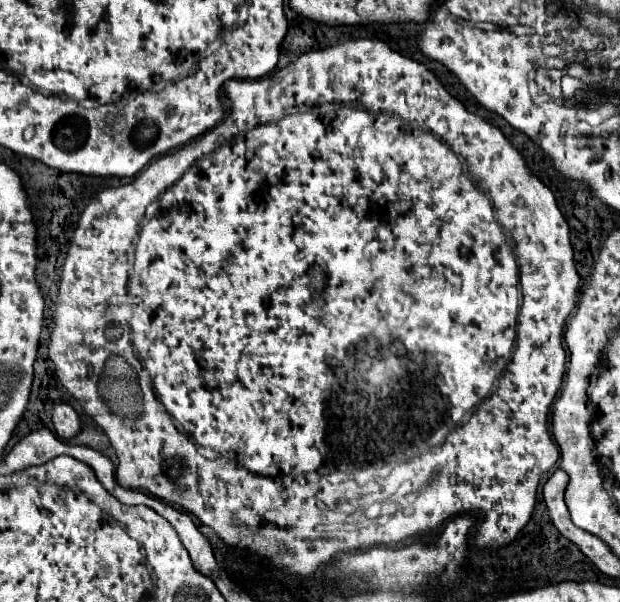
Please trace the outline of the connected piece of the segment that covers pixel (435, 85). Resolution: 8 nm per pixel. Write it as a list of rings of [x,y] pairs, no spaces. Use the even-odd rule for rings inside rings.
[[[357,38],[357,40],[347,40],[347,42],[343,42],[343,44],[333,44],[333,46],[329,46],[329,48],[323,48],[323,50],[311,50],[311,52],[307,52],[307,54],[303,54],[303,56],[299,56],[299,58],[297,58],[297,62],[293,62],[293,64],[289,64],[289,66],[287,66],[287,68],[281,68],[281,70],[277,70],[277,72],[273,72],[273,74],[271,74],[271,76],[265,76],[265,78],[259,78],[259,80],[251,80],[251,82],[249,82],[249,80],[229,80],[229,82],[227,82],[227,84],[225,84],[225,92],[227,92],[227,96],[229,96],[229,100],[231,100],[231,110],[229,110],[229,114],[227,114],[227,116],[225,116],[225,120],[223,120],[223,122],[221,122],[221,124],[217,124],[217,126],[215,126],[215,128],[211,128],[211,130],[207,130],[207,132],[205,132],[205,134],[201,134],[201,136],[197,136],[197,138],[195,138],[195,140],[193,140],[193,142],[187,142],[187,144],[185,144],[185,146],[183,146],[183,148],[179,148],[179,150],[175,150],[175,152],[169,152],[169,154],[165,154],[165,156],[161,156],[161,158],[159,158],[159,160],[153,160],[153,162],[151,162],[151,164],[149,164],[149,166],[147,166],[147,168],[145,168],[145,170],[143,170],[143,172],[141,172],[141,174],[137,174],[137,178],[135,178],[135,180],[133,180],[133,182],[131,182],[131,184],[125,184],[125,186],[119,186],[119,188],[107,188],[107,190],[103,190],[103,192],[98,192],[98,193],[97,193],[97,196],[95,196],[95,198],[93,198],[93,200],[91,200],[91,202],[89,202],[89,204],[87,204],[87,208],[85,208],[85,210],[83,210],[83,214],[81,214],[81,218],[79,218],[79,224],[77,224],[77,228],[75,228],[75,232],[73,232],[73,238],[71,238],[71,244],[69,244],[69,250],[67,250],[67,254],[66,254],[66,257],[65,257],[65,261],[64,261],[64,264],[63,264],[63,266],[62,266],[62,270],[61,270],[61,284],[59,284],[59,308],[57,308],[57,310],[55,310],[55,316],[53,316],[53,322],[51,322],[51,336],[49,336],[49,344],[47,344],[47,352],[49,352],[49,360],[51,360],[51,362],[53,362],[53,364],[55,364],[55,374],[57,374],[57,378],[59,378],[59,382],[61,382],[61,384],[63,384],[63,386],[65,386],[65,388],[67,388],[67,390],[69,390],[69,392],[71,392],[71,394],[73,394],[73,396],[75,396],[75,398],[77,398],[77,400],[79,400],[79,404],[81,404],[81,406],[83,406],[83,410],[85,410],[85,412],[87,412],[87,414],[89,414],[89,416],[91,416],[91,418],[93,418],[93,420],[95,420],[95,422],[97,422],[97,424],[99,424],[99,426],[101,426],[101,428],[103,428],[103,432],[105,432],[105,434],[107,434],[107,436],[109,436],[109,442],[111,442],[111,446],[113,446],[113,448],[115,448],[115,454],[117,454],[117,460],[119,460],[119,464],[117,464],[117,480],[119,480],[119,484],[121,484],[121,486],[127,486],[127,488],[137,488],[137,490],[139,490],[139,488],[141,488],[141,490],[145,490],[145,492],[149,492],[149,494],[153,494],[153,496],[157,496],[157,498],[161,498],[161,500],[167,500],[167,502],[169,502],[169,504],[173,504],[173,506],[177,506],[177,508],[183,508],[183,510],[187,510],[187,512],[191,512],[191,514],[195,514],[195,516],[197,516],[197,518],[199,518],[199,520],[201,520],[201,522],[203,522],[203,524],[205,524],[205,526],[213,526],[213,524],[211,524],[211,522],[213,522],[213,520],[215,520],[215,532],[217,532],[217,534],[219,534],[219,536],[221,536],[221,538],[223,538],[223,542],[227,542],[227,544],[231,544],[231,546],[233,546],[233,544],[235,544],[235,546],[245,546],[245,548],[247,548],[247,550],[253,550],[253,552],[257,552],[257,554],[261,554],[261,556],[263,556],[263,558],[269,558],[269,560],[271,560],[271,562],[273,562],[273,564],[275,564],[275,566],[277,566],[277,568],[279,568],[279,570],[285,570],[285,572],[291,572],[291,574],[297,574],[297,576],[301,576],[301,578],[315,578],[315,574],[317,574],[317,572],[319,572],[319,570],[321,570],[321,568],[323,568],[323,564],[325,564],[325,566],[331,566],[331,564],[333,564],[333,562],[335,562],[335,558],[337,558],[337,556],[339,556],[339,552],[341,552],[341,554],[343,554],[343,552],[351,552],[351,550],[365,550],[365,548],[369,548],[369,546],[377,546],[377,544],[397,544],[397,542],[403,542],[403,540],[409,540],[409,538],[413,538],[413,540],[415,540],[415,538],[417,538],[417,536],[419,536],[419,538],[427,538],[427,536],[435,536],[435,534],[437,534],[437,532],[439,532],[439,530],[441,530],[441,528],[443,528],[443,524],[445,524],[445,522],[447,522],[447,520],[449,520],[449,518],[455,518],[455,516],[463,516],[463,513],[467,513],[467,512],[471,512],[471,516],[477,516],[477,518],[475,518],[475,526],[473,526],[473,532],[471,532],[471,540],[473,540],[473,546],[475,546],[475,548],[479,548],[479,550],[485,550],[485,548],[487,548],[487,550],[499,550],[499,548],[505,548],[505,546],[509,546],[509,544],[511,544],[511,542],[513,542],[513,540],[515,540],[515,538],[517,538],[517,534],[519,534],[519,532],[521,532],[521,530],[523,530],[523,528],[525,528],[525,526],[527,526],[527,522],[529,522],[529,520],[531,520],[531,514],[533,514],[533,508],[535,508],[535,500],[537,500],[537,486],[539,486],[539,480],[541,480],[541,476],[543,476],[543,474],[545,474],[545,472],[549,472],[549,470],[551,470],[551,468],[553,468],[553,466],[555,466],[555,464],[557,464],[557,460],[559,460],[559,448],[557,448],[557,446],[555,446],[555,442],[553,442],[553,438],[551,438],[551,434],[549,434],[549,406],[551,406],[551,404],[553,404],[553,400],[555,400],[555,396],[557,396],[557,392],[559,392],[559,390],[560,390],[560,388],[561,388],[561,385],[562,385],[562,382],[563,382],[563,377],[564,377],[564,374],[565,374],[565,360],[567,360],[567,352],[565,352],[565,348],[563,348],[563,330],[565,330],[565,320],[567,320],[567,316],[569,316],[569,314],[571,314],[571,310],[573,310],[573,308],[575,308],[575,300],[577,300],[577,288],[579,288],[579,280],[581,280],[581,278],[579,278],[579,274],[577,274],[577,268],[575,268],[575,258],[573,258],[573,246],[571,246],[571,238],[569,238],[569,224],[567,224],[567,220],[565,220],[565,218],[563,218],[563,214],[561,214],[561,210],[559,210],[559,208],[557,208],[557,202],[555,202],[555,196],[553,196],[553,192],[551,192],[551,190],[549,190],[549,188],[547,188],[547,186],[545,186],[545,184],[543,184],[543,182],[541,182],[541,180],[539,180],[539,178],[537,178],[537,176],[535,176],[535,174],[533,174],[533,172],[531,172],[531,168],[529,168],[529,166],[527,166],[527,162],[525,162],[525,158],[523,158],[523,156],[521,156],[521,152],[519,152],[519,150],[517,150],[517,148],[515,148],[515,146],[513,146],[513,144],[509,144],[509,140],[507,140],[507,138],[505,138],[505,134],[503,134],[503,132],[501,132],[501,130],[499,130],[499,128],[497,128],[497,126],[493,126],[493,124],[489,124],[489,122],[487,122],[487,120],[483,120],[483,118],[481,118],[481,116],[477,116],[477,114],[473,114],[473,112],[469,112],[469,110],[467,110],[467,108],[465,108],[465,104],[463,104],[463,102],[459,102],[459,100],[457,100],[457,98],[455,98],[455,96],[451,96],[451,94],[449,94],[449,90],[447,90],[447,88],[445,88],[445,86],[443,86],[443,82],[441,82],[441,80],[439,80],[439,78],[437,78],[437,76],[435,76],[435,74],[433,74],[433,72],[431,72],[431,70],[429,70],[429,68],[425,68],[425,66],[423,66],[423,64],[419,64],[419,62],[415,62],[415,60],[411,60],[411,58],[405,58],[405,56],[401,56],[401,54],[397,54],[397,52],[393,52],[393,50],[391,50],[391,48],[389,48],[389,46],[387,46],[387,44],[385,44],[385,42],[383,42],[383,40],[373,40],[373,38]],[[445,142],[447,142],[447,144],[449,144],[449,146],[451,146],[451,148],[453,148],[453,150],[455,150],[455,152],[457,152],[457,154],[461,154],[461,156],[463,156],[463,158],[465,158],[465,160],[467,160],[467,170],[469,170],[469,174],[471,174],[471,176],[473,176],[473,178],[475,178],[475,180],[477,180],[477,182],[479,182],[479,188],[477,188],[477,186],[475,186],[475,182],[473,182],[473,178],[471,178],[471,176],[469,176],[469,174],[467,174],[467,172],[463,172],[463,170],[461,170],[461,160],[459,160],[459,158],[457,158],[457,154],[455,154],[455,152],[453,152],[453,150],[451,150],[451,148],[449,148],[449,146],[447,146],[447,144],[445,144]],[[431,254],[433,254],[433,258],[435,258],[435,260],[433,260],[433,262],[435,262],[435,268],[439,268],[439,270],[435,270],[435,274],[437,274],[437,276],[435,276],[435,274],[433,274],[433,272],[431,272]],[[499,358],[506,358],[506,359],[507,359],[507,363],[508,363],[508,361],[509,361],[509,362],[511,362],[511,364],[509,364],[509,366],[507,366],[507,372],[505,372],[505,376],[503,376],[503,378],[501,378],[501,380],[499,380],[499,384],[497,384],[497,388],[495,388],[495,390],[493,390],[493,392],[491,392],[491,388],[493,388],[493,382],[495,382],[495,379],[496,379],[496,378],[497,378],[497,377],[498,377],[498,374],[499,374],[499,369],[497,369],[497,368],[495,368],[495,364],[497,364],[497,360],[499,360]],[[472,412],[473,412],[473,414],[471,414],[471,418],[469,418],[469,420],[465,420],[465,422],[463,422],[463,424],[459,424],[459,416],[467,416],[467,414],[469,414],[469,413],[472,413]],[[225,506],[227,506],[227,512],[229,512],[229,514],[235,514],[235,516],[237,516],[237,526],[239,526],[239,528],[243,528],[243,530],[251,530],[251,538],[255,538],[255,542],[249,542],[249,544],[245,544],[245,542],[243,542],[243,544],[241,544],[241,540],[239,540],[239,534],[237,534],[237,538],[235,538],[235,530],[231,530],[231,528],[227,528],[227,518],[225,518]]]

